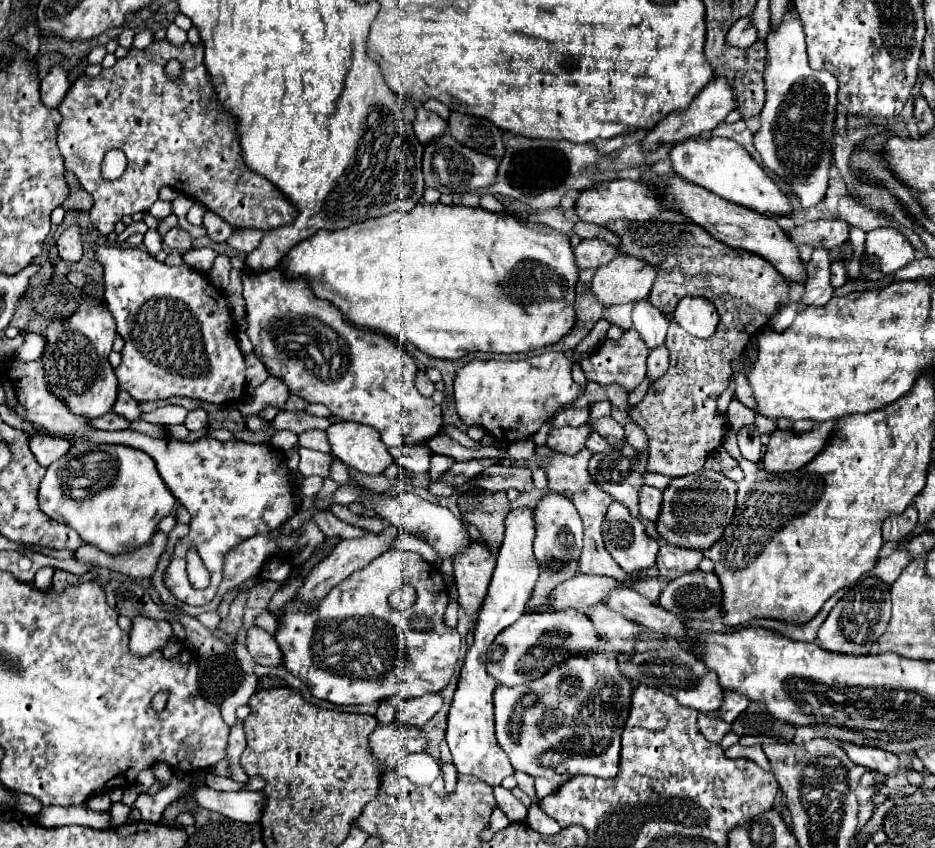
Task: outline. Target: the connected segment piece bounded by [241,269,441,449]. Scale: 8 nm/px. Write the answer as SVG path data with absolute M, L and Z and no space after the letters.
M281 269L247 271L241 275L243 299L247 305L247 335L255 355L263 361L269 375L281 379L289 393L307 403L325 405L333 417L369 425L379 431L383 443L391 449L403 443L425 443L441 431L441 407L415 389L415 359L385 335L345 323L341 311L323 299L317 299L305 279L285 279Z

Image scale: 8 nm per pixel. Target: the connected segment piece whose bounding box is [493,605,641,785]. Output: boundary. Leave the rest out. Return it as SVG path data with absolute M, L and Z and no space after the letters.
M595 605L587 609L587 617L595 625L595 633L601 641L595 649L575 651L571 657L559 665L553 665L545 675L535 681L507 687L497 685L493 693L495 701L495 727L497 741L501 749L509 755L511 765L531 777L547 777L555 783L565 783L577 775L593 777L615 777L619 771L619 751L621 751L621 731L629 717L633 683L625 679L619 669L619 655L633 655L641 639L641 629L637 623L629 621L621 613Z

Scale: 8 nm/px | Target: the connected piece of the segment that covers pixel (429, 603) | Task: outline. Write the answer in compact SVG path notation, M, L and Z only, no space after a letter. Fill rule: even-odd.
M393 549L377 557L365 569L355 571L353 575L343 579L317 603L291 599L277 617L275 641L283 653L283 665L287 667L287 671L299 677L301 681L307 681L307 687L317 699L325 699L335 705L365 705L365 703L383 701L387 697L399 697L403 701L415 699L425 693L439 693L449 683L453 667L459 659L461 637L457 629L447 627L443 621L447 603L449 603L447 587L439 569L435 565L429 565L417 553ZM401 583L409 583L417 591L415 603L405 611L393 609L387 601L387 597ZM413 613L429 615L433 629L423 633L413 631L409 625Z

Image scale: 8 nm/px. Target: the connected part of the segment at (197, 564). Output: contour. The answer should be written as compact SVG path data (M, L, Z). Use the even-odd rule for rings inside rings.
M190 548L186 556L187 573L191 584L196 589L204 589L210 583L210 575L195 548Z

